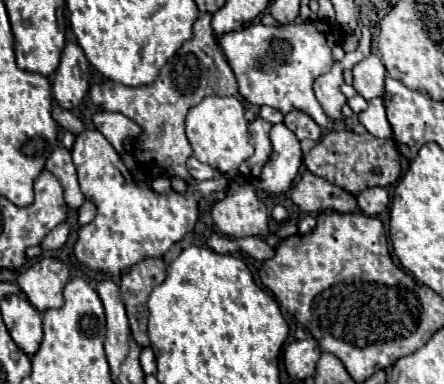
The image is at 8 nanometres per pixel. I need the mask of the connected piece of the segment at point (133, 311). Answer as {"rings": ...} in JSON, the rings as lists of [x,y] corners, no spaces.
{"rings":[[[145,259],[145,261],[137,263],[135,267],[131,267],[121,277],[121,283],[119,283],[121,299],[123,299],[123,305],[127,311],[133,339],[137,341],[139,347],[149,345],[147,299],[149,299],[153,287],[165,279],[165,271],[167,271],[167,267],[165,267],[163,259]]]}

